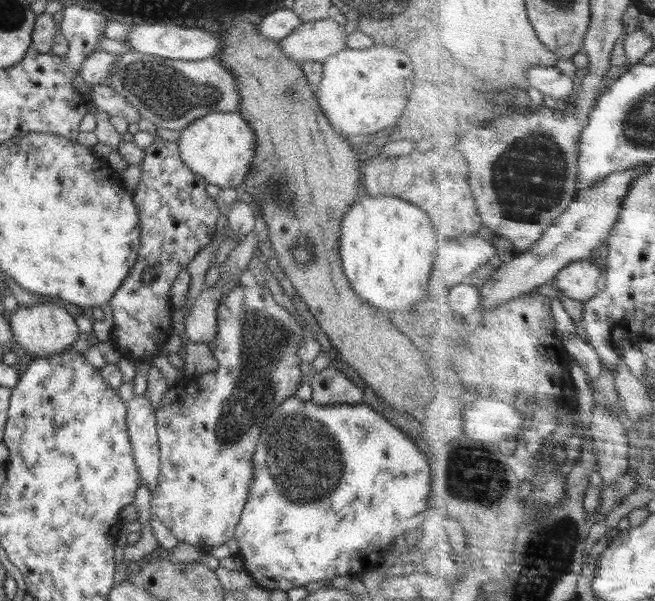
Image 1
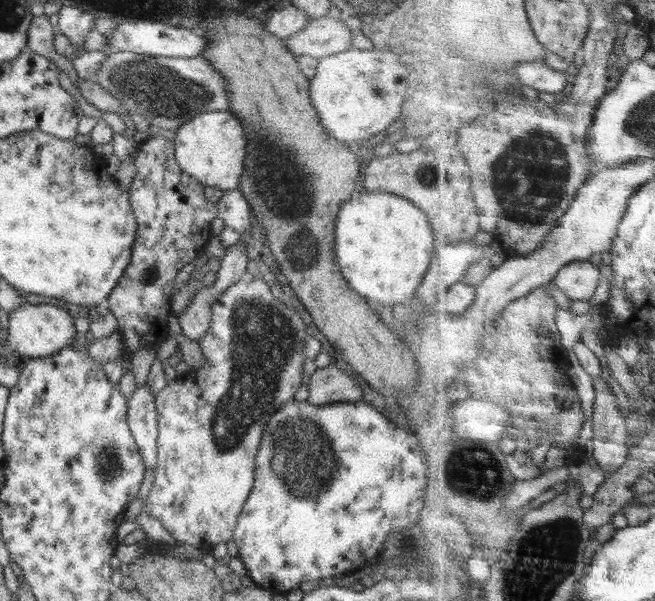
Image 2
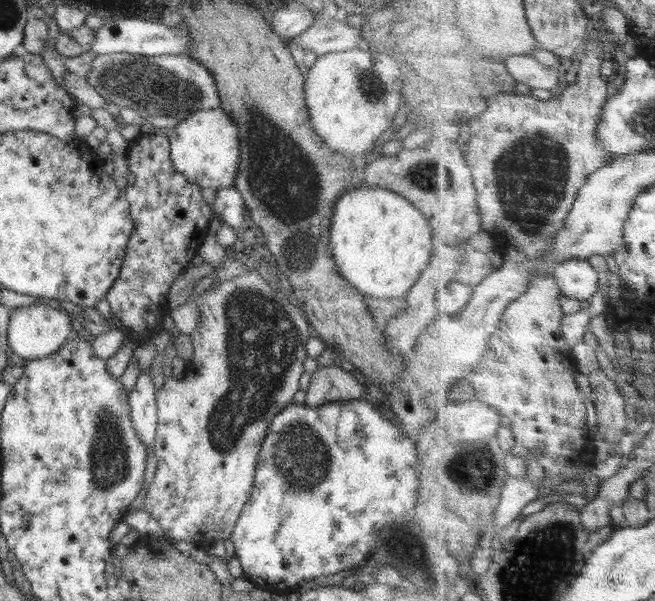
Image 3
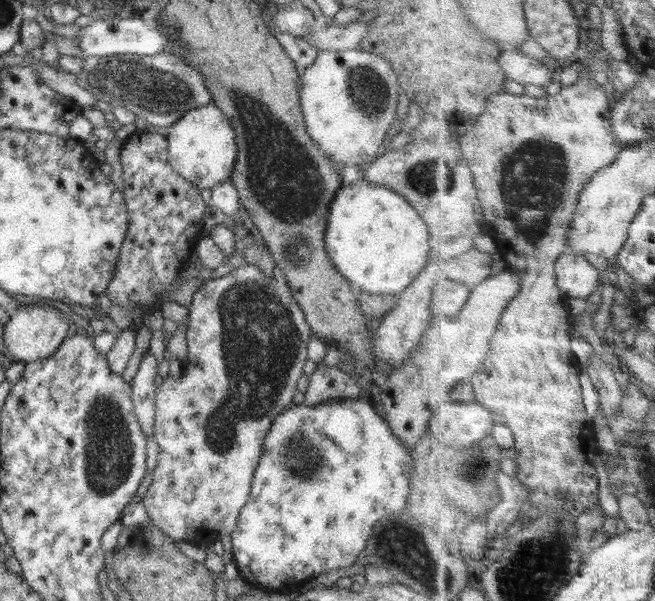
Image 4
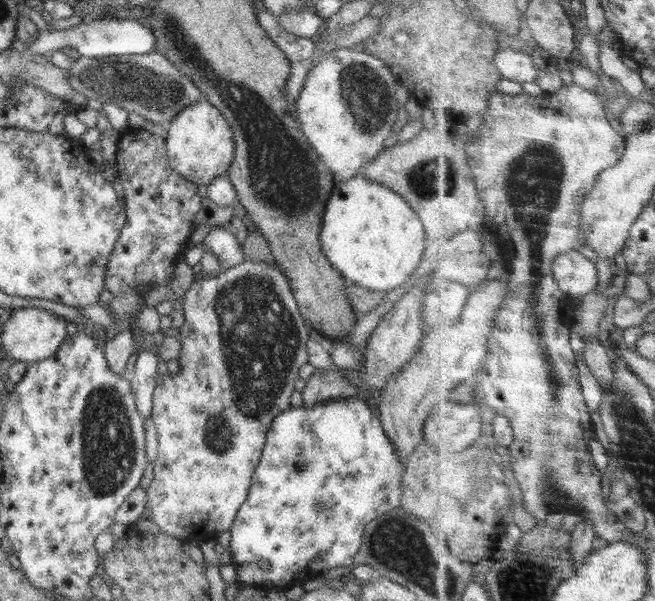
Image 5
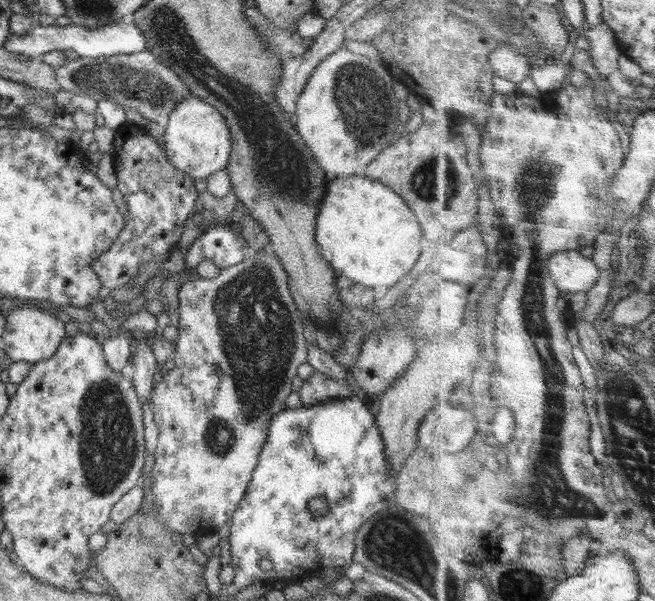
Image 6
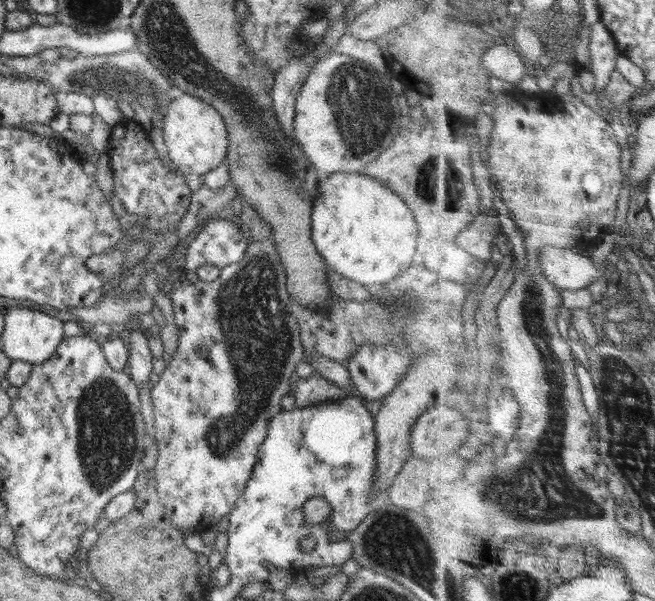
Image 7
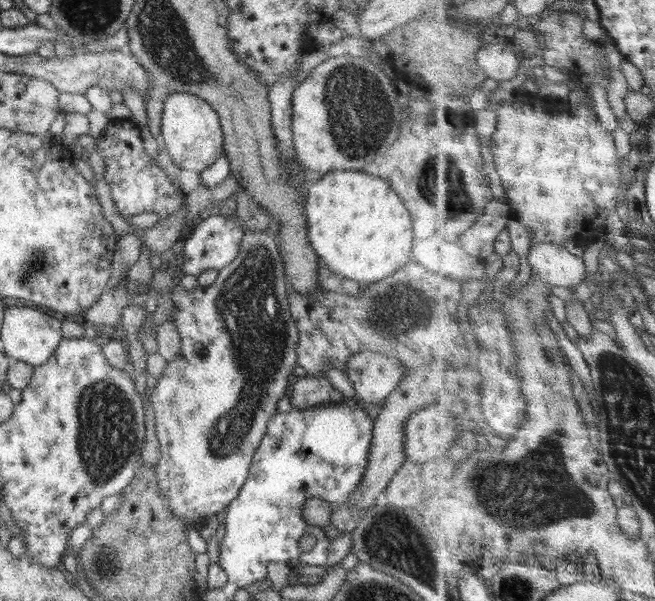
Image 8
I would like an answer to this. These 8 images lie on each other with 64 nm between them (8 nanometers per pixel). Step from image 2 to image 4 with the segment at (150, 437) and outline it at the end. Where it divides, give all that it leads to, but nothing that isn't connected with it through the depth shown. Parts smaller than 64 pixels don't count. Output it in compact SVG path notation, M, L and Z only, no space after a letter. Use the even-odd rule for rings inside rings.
M151 353L145 355L140 362L138 373L134 376L130 385L134 414L137 416L145 437L148 438L153 434L155 421L155 392L157 386L154 383L154 378L158 377L158 363Z

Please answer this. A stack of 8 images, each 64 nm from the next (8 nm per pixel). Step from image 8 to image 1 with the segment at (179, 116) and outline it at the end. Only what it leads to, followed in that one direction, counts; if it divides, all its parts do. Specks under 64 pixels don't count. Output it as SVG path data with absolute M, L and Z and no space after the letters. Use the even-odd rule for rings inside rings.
M238 112L206 114L190 122L177 139L182 162L207 184L237 189L249 173L255 155L256 137L249 122Z

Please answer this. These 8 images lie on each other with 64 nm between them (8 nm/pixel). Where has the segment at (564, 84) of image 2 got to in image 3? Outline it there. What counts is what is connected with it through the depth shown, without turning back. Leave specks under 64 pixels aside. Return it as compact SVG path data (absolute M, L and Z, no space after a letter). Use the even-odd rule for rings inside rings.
M532 55L513 56L504 63L518 82L530 88L547 89L552 92L562 82L557 68L542 64L542 61L538 61Z

